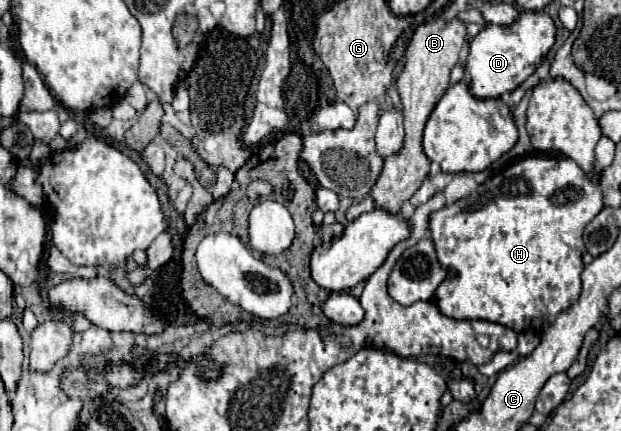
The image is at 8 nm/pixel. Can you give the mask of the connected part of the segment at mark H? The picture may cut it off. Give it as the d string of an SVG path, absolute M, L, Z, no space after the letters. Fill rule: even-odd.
M526 156L498 172L470 196L430 216L438 260L452 270L452 278L444 280L436 290L438 308L446 316L458 320L480 318L498 322L516 332L528 328L544 332L560 312L568 310L578 300L582 292L582 232L602 208L600 184L592 182L590 174L582 172L572 158Z

